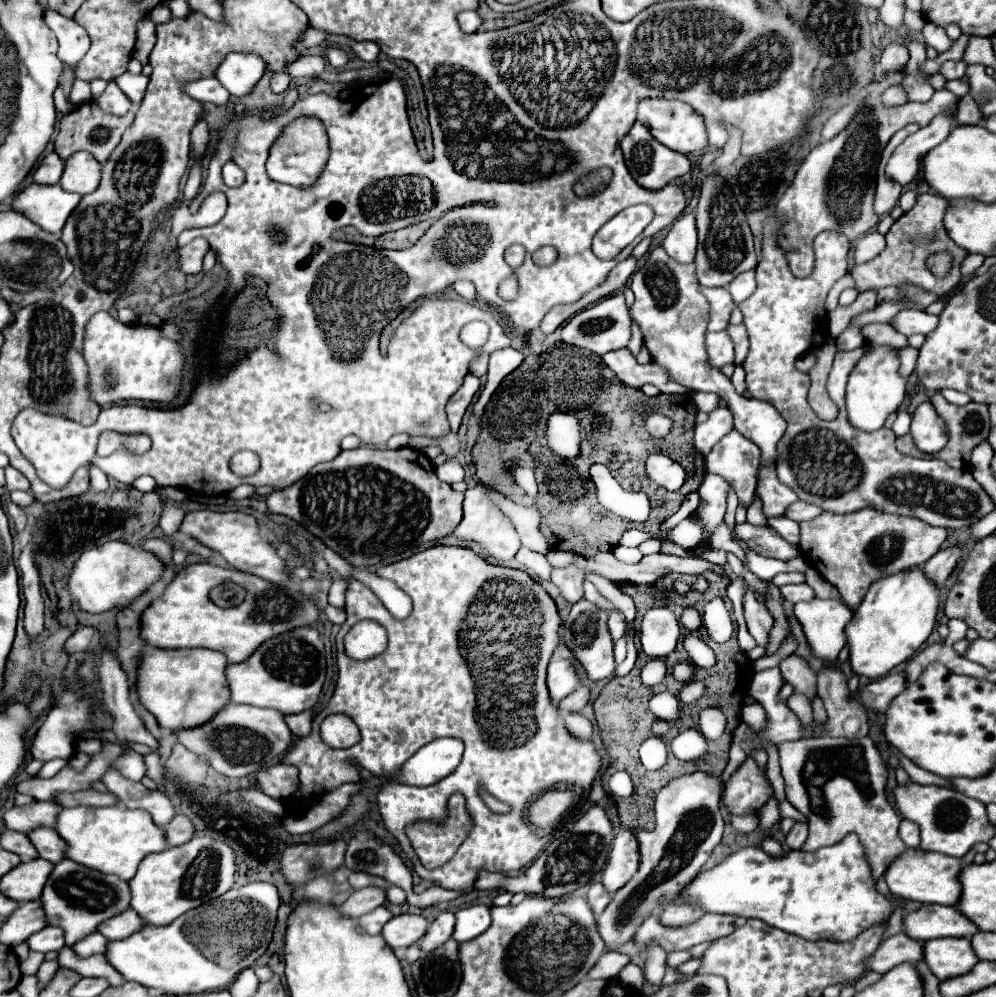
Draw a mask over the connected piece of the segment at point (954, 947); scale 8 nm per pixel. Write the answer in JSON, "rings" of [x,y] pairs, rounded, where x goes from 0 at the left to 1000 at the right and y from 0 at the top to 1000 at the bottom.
{"rings":[[[952,940],[930,944],[928,964],[944,984],[950,984],[952,980],[972,976],[972,972],[976,972],[976,968],[980,968],[984,962],[976,952],[976,944],[970,940]]]}

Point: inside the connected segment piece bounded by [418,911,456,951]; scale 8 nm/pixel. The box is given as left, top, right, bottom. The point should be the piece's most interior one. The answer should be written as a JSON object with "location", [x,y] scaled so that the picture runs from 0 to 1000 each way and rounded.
{"location":[443,933]}

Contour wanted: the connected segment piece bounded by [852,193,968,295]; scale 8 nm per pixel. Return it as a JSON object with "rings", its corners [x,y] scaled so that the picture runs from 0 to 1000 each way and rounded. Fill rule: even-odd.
{"rings":[[[940,194],[922,196],[922,202],[920,202],[918,210],[908,214],[902,222],[898,222],[898,226],[890,234],[890,250],[876,262],[859,266],[855,270],[859,290],[869,292],[869,290],[884,290],[884,288],[890,288],[890,286],[902,288],[904,284],[910,282],[910,284],[920,284],[920,286],[928,288],[930,292],[938,292],[942,296],[952,296],[966,280],[964,266],[966,266],[968,258],[972,256],[972,252],[968,248],[960,246],[952,238],[952,234],[948,230],[950,210],[952,210],[952,202],[946,196],[940,196]],[[940,252],[952,252],[952,254],[958,256],[958,268],[956,268],[954,276],[948,278],[948,280],[938,278],[930,268],[930,258],[934,254],[940,254]]]}

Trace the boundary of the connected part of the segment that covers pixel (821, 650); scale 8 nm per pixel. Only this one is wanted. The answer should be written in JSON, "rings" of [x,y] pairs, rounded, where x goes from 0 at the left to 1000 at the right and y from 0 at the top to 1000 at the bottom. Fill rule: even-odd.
{"rings":[[[843,601],[805,603],[797,607],[797,617],[803,623],[807,637],[827,665],[835,665],[849,647],[847,631],[855,621],[855,613]]]}

